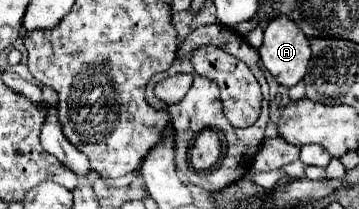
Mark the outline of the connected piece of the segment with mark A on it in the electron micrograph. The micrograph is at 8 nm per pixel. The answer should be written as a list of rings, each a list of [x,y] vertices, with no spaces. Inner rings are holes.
[[[272,19],[264,29],[264,43],[258,51],[264,67],[284,87],[294,87],[306,75],[310,41],[292,19]]]

